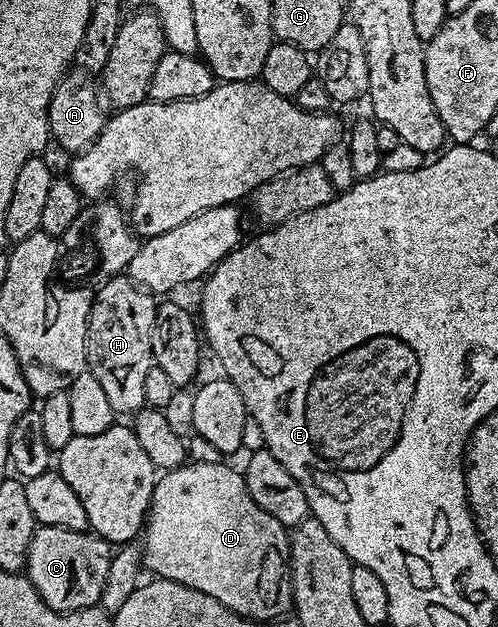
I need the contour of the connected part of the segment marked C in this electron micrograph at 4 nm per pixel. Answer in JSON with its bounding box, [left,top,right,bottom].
[26,525,113,611]

